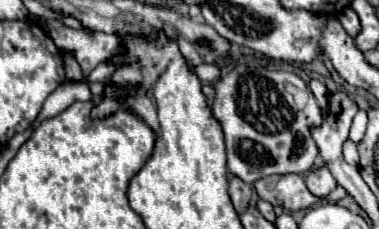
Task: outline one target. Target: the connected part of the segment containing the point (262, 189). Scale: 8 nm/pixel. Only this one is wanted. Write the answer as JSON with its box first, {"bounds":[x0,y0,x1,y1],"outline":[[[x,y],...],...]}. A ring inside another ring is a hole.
{"bounds":[255,175,319,211],"outline":[[[269,175],[255,183],[255,191],[261,199],[271,205],[281,205],[285,211],[309,209],[319,203],[317,195],[307,189],[301,175]]]}

